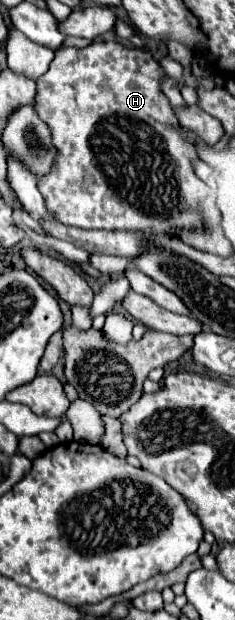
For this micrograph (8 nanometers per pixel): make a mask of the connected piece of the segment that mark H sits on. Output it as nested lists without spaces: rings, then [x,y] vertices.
[[[117,40],[109,42],[91,42],[85,48],[62,47],[55,52],[55,58],[45,76],[37,78],[37,94],[35,94],[35,112],[51,130],[51,144],[57,148],[57,156],[53,160],[53,168],[49,174],[39,178],[39,192],[45,198],[45,208],[63,224],[87,228],[87,230],[155,230],[159,234],[171,234],[173,230],[203,230],[207,226],[202,214],[208,197],[208,184],[197,178],[193,172],[193,162],[197,160],[197,152],[193,144],[181,134],[181,124],[171,108],[167,96],[161,92],[161,80],[165,78],[165,70],[161,64],[143,48],[127,48]]]

